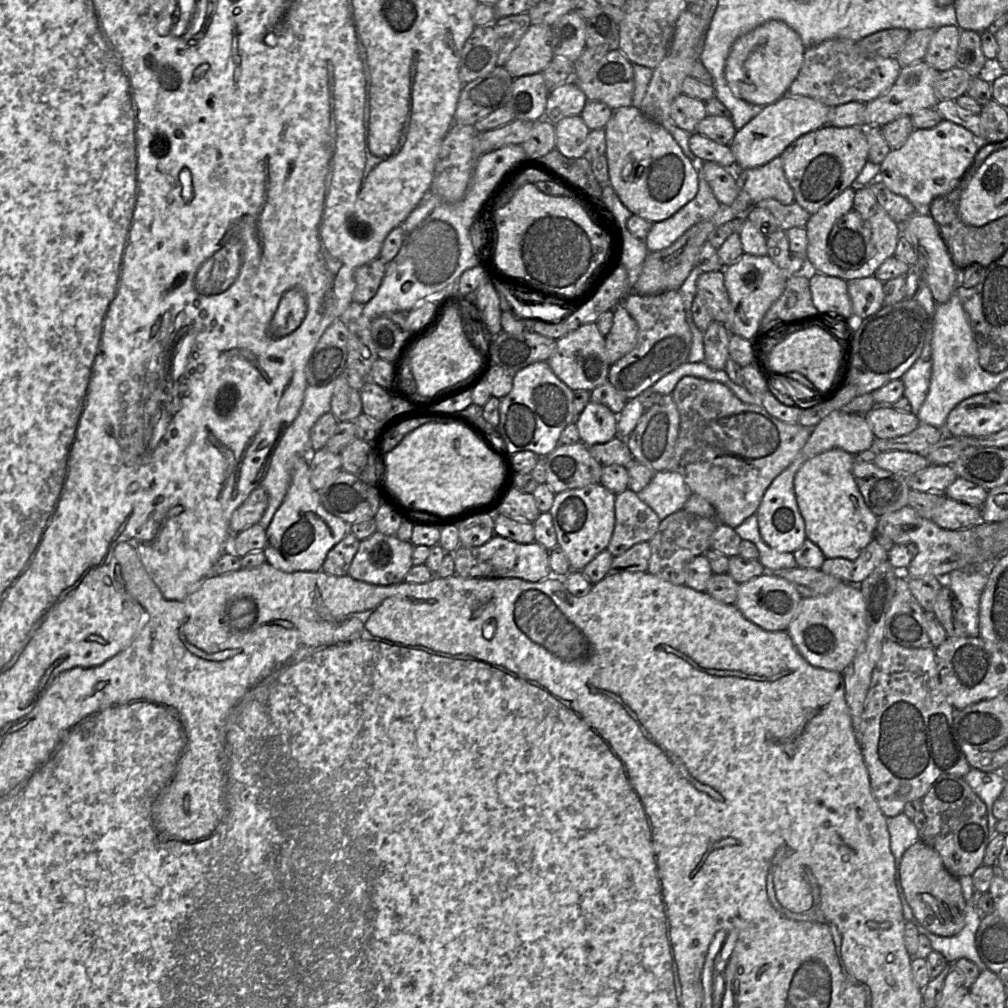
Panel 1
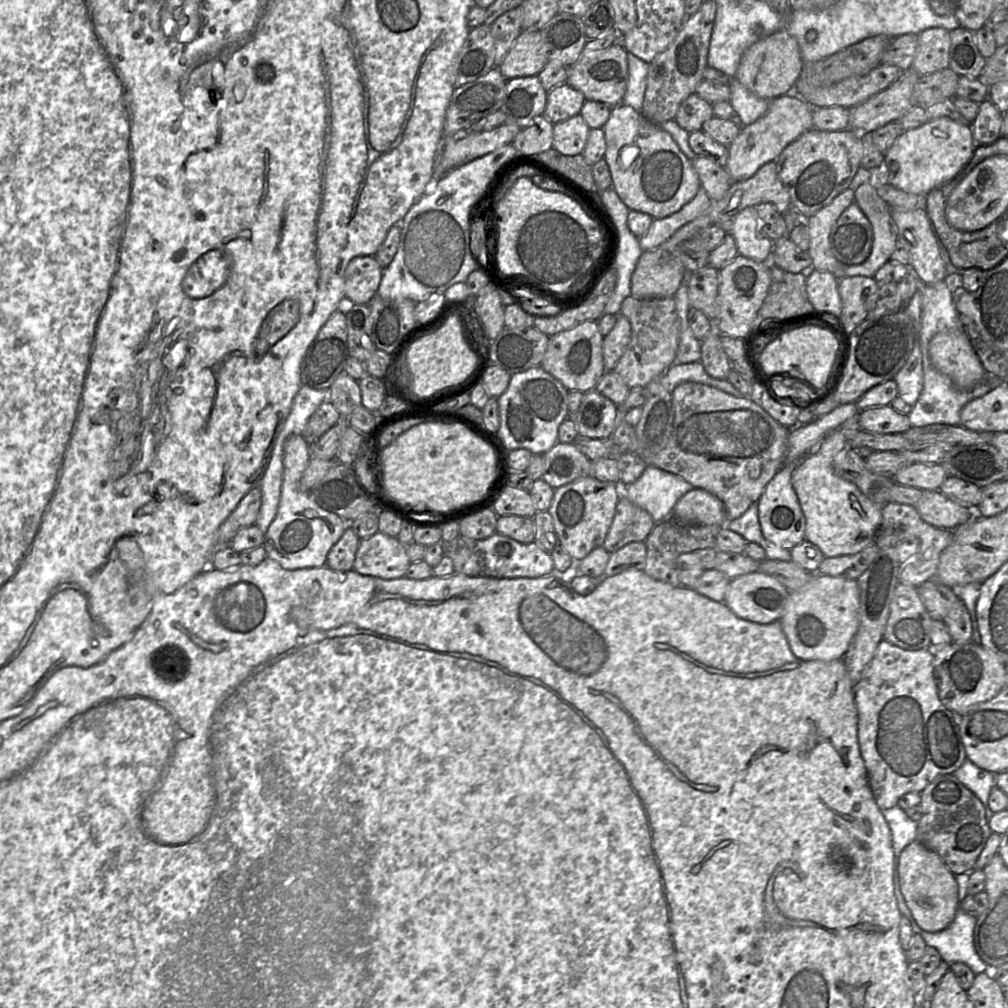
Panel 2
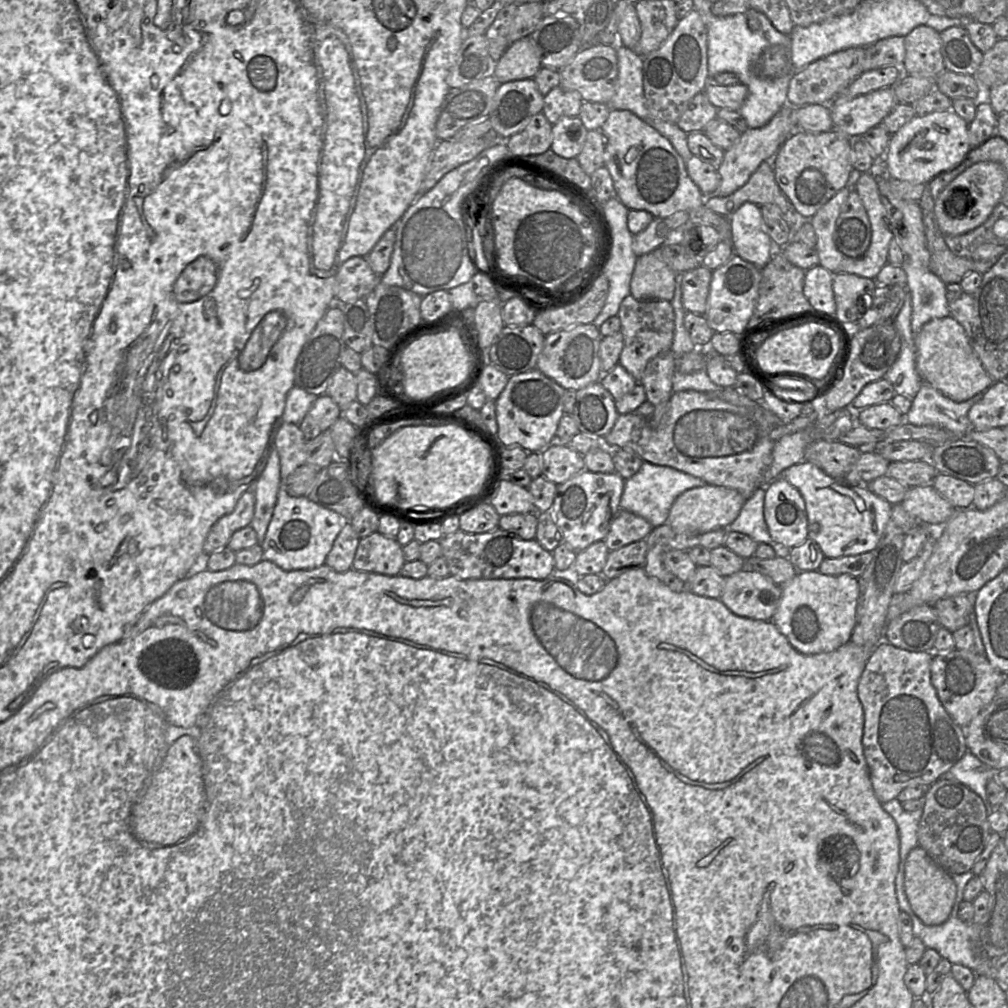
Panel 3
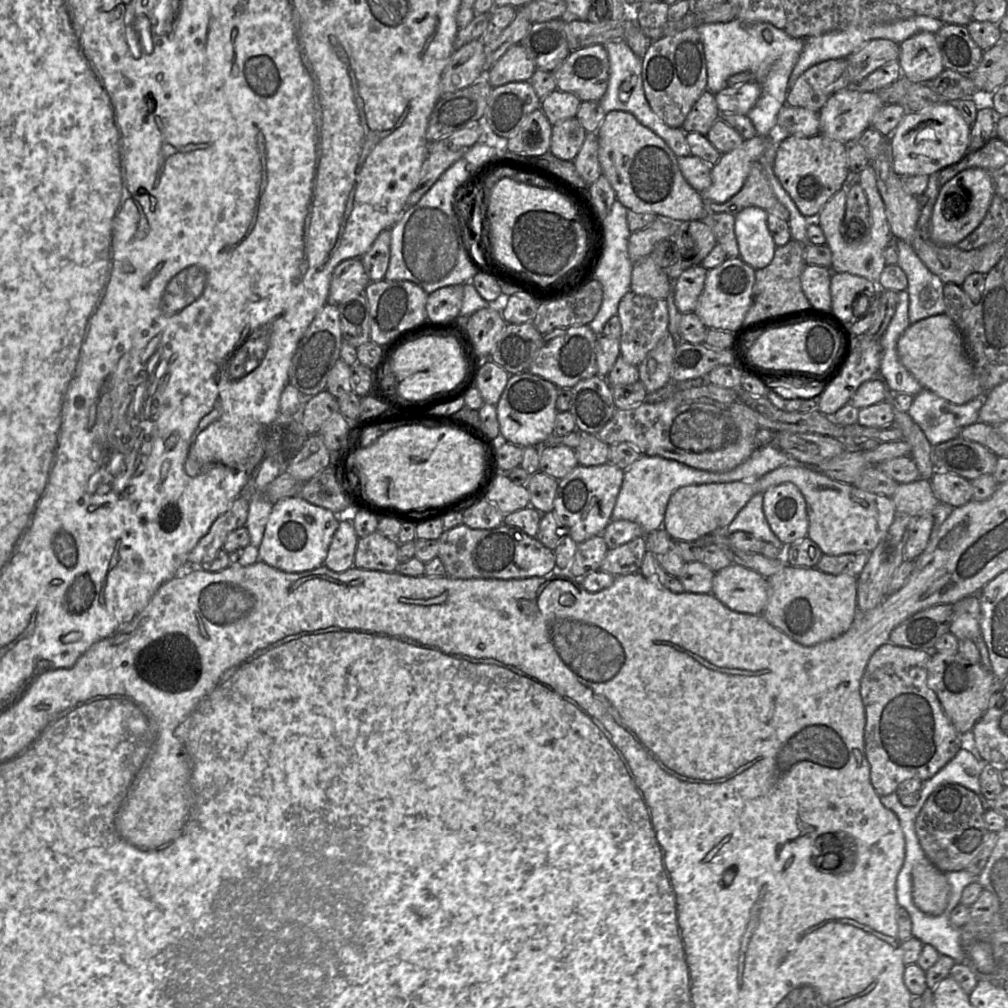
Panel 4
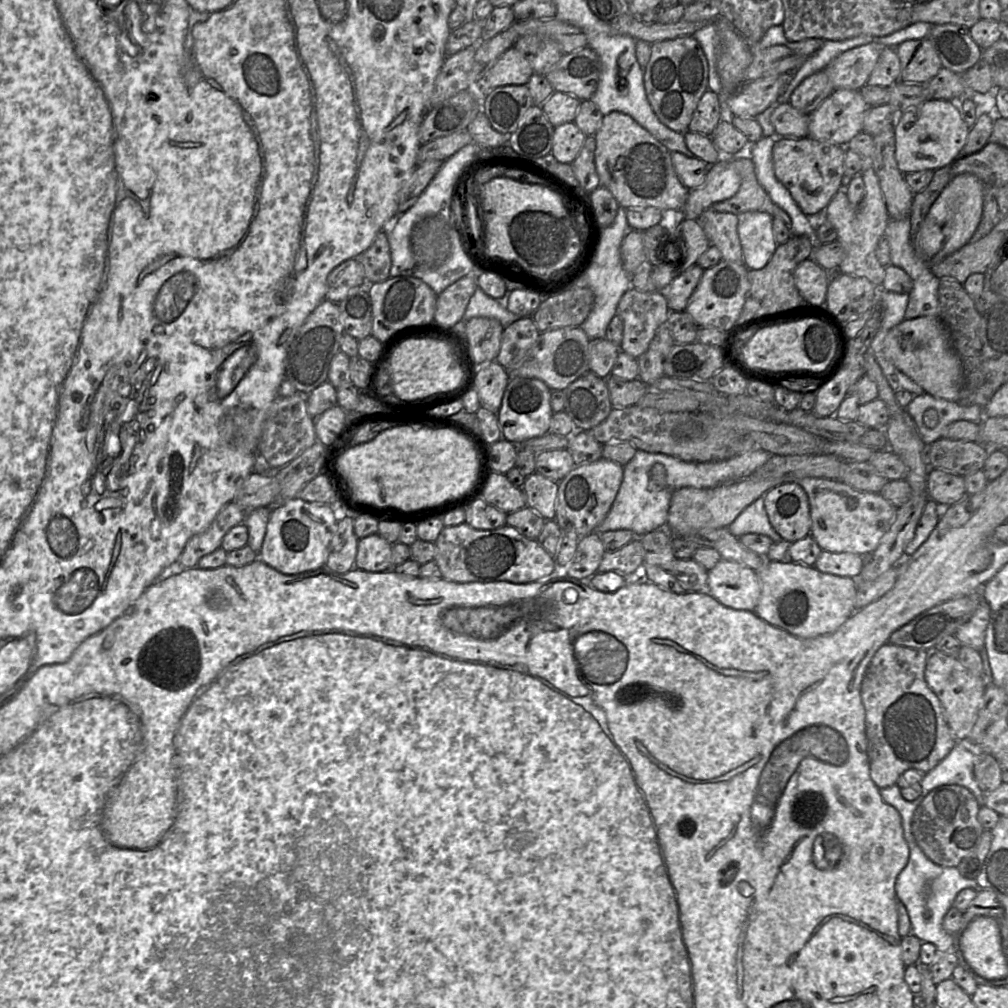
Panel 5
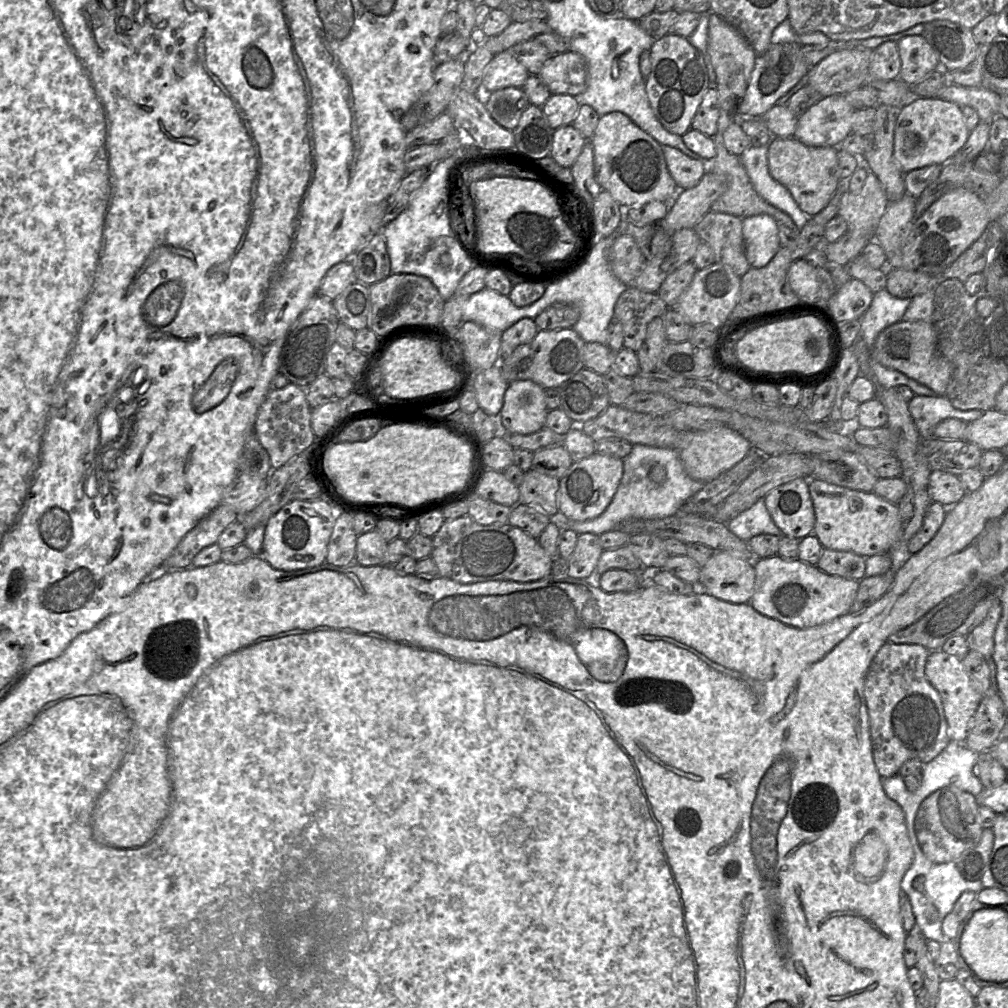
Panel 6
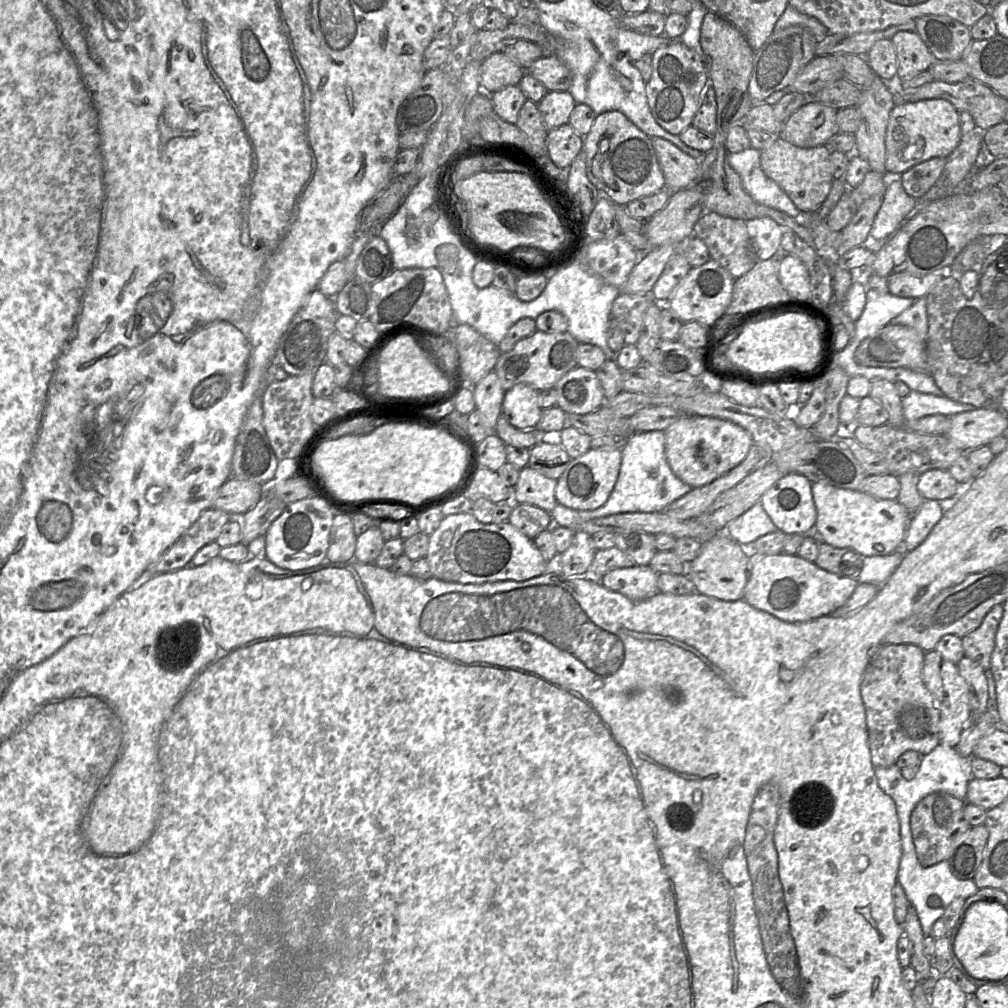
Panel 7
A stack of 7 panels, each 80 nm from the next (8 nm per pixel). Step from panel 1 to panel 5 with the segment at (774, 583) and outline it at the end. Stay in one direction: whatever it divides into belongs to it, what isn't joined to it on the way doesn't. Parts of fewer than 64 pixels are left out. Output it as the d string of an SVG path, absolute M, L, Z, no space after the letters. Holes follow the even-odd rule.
M721 559L708 571L704 591L727 608L754 611L760 600L761 584L751 568Z

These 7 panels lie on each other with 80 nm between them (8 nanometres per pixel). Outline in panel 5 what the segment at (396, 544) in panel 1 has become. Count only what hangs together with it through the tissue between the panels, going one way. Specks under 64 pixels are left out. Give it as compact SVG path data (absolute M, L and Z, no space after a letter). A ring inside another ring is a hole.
M378 533L359 539L355 568L370 572L393 570L392 544Z

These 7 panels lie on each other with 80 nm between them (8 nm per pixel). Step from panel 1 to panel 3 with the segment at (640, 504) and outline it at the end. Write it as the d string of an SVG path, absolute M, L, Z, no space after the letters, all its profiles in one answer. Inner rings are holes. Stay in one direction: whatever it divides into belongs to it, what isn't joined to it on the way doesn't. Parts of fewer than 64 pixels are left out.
M620 510L603 541L609 552L614 551L630 543L646 539L652 528L643 517Z

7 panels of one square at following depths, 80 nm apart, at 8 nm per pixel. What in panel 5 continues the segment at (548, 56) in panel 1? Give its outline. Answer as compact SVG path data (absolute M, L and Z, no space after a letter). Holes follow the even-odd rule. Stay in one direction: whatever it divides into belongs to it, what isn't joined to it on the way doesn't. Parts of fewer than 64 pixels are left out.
M514 47L505 51L483 78L485 89L505 85L526 85L534 74L528 60Z

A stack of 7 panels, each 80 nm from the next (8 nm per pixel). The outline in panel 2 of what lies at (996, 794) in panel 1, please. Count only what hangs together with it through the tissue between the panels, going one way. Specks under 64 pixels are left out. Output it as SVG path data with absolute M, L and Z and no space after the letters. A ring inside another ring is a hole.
M968 758L953 774L982 801L986 810L986 819L989 821L993 816L989 806L989 795L996 786L996 774L978 767Z

